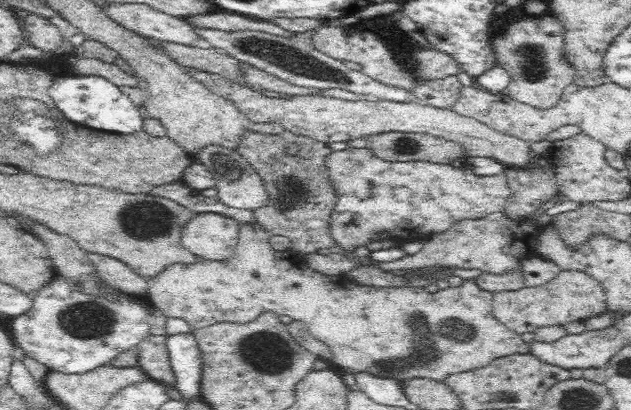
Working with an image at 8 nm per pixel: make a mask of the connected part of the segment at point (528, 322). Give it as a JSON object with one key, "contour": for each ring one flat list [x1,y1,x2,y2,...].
{"contour":[[558,270,554,278,542,284,518,290,495,292,494,316,516,334,528,334,542,326,578,323,606,312,604,287,590,273,581,270]]}

